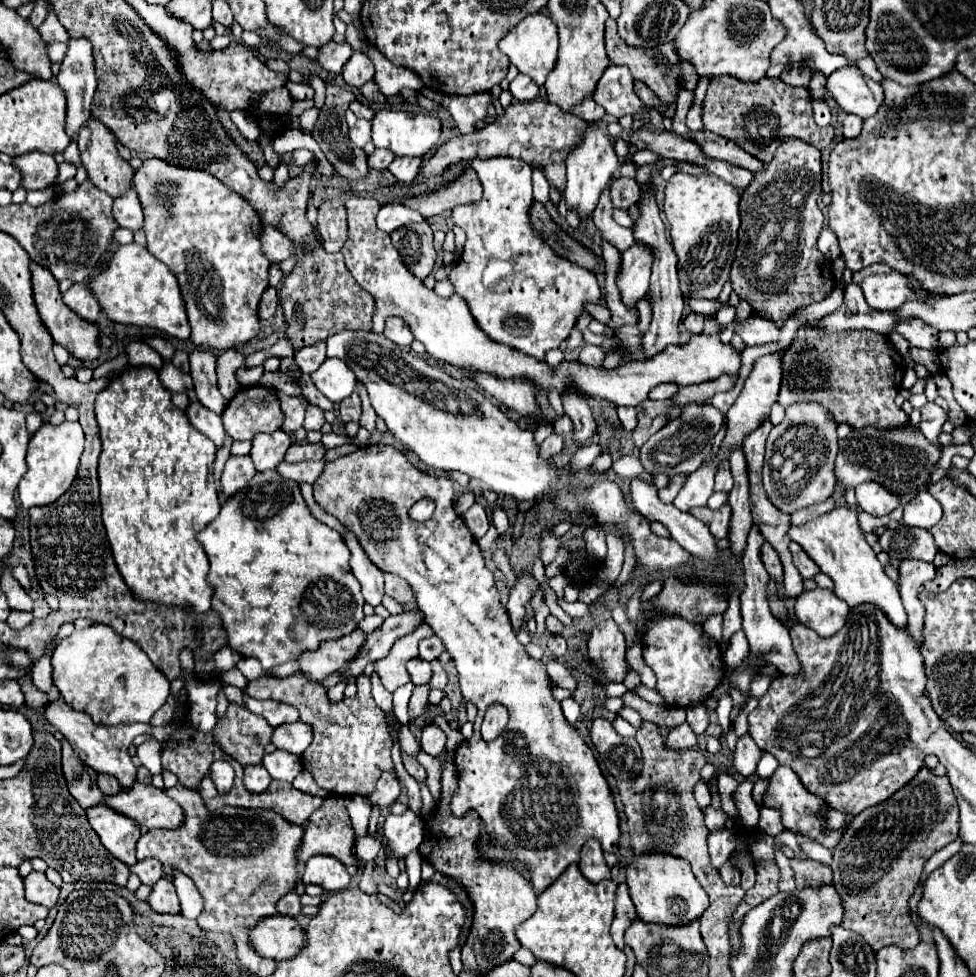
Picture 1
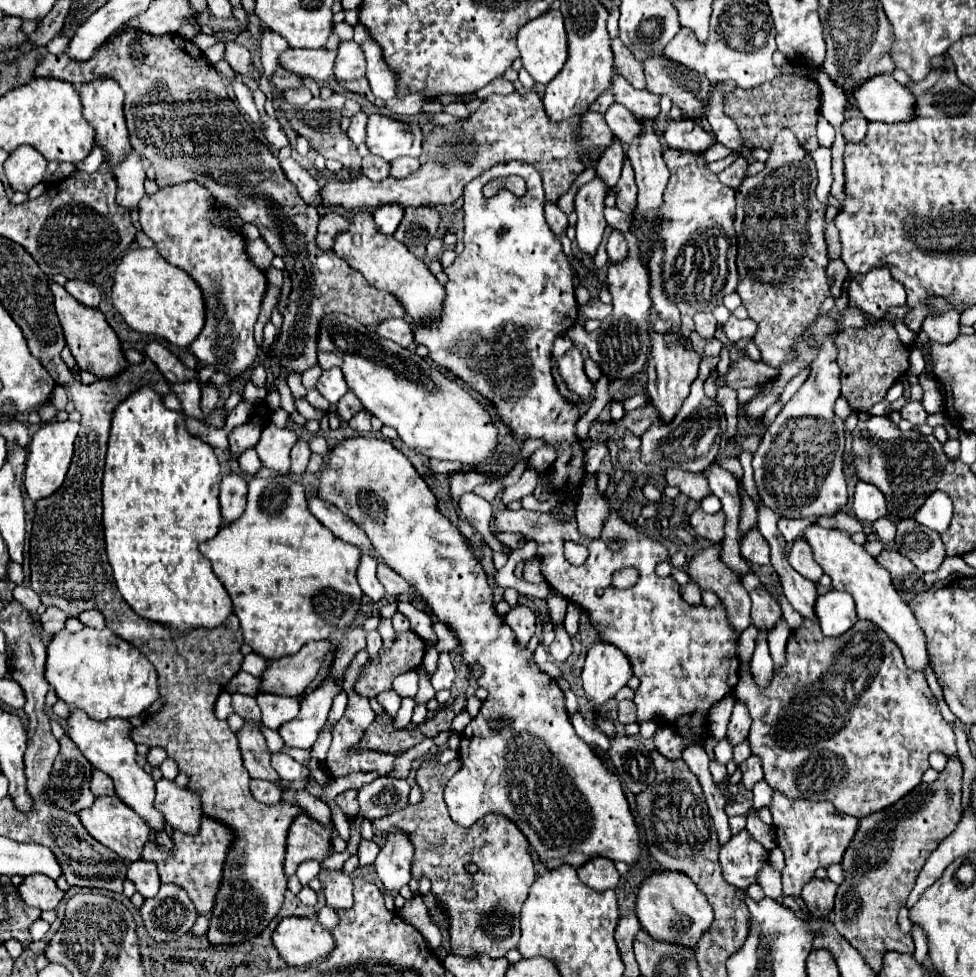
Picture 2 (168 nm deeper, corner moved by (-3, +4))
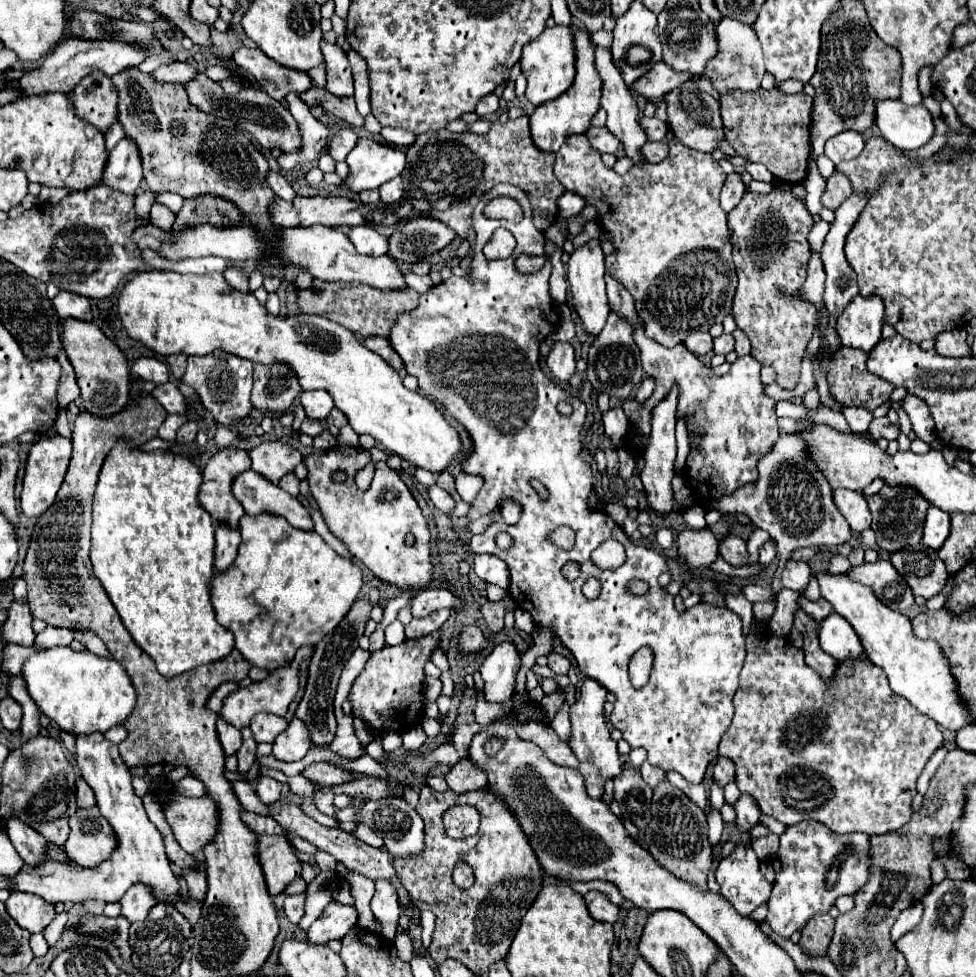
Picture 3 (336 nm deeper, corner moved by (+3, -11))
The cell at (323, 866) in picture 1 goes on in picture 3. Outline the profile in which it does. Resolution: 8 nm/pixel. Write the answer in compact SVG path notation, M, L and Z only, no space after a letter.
M332 903L332 911L322 911L322 915L310 925L308 939L318 945L326 945L330 939L342 939L356 919L358 913L354 907Z

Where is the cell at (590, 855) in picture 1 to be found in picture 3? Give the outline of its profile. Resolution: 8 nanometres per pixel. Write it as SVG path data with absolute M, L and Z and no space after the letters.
M588 891L584 895L584 901L588 905L588 911L594 919L598 921L606 921L606 923L614 923L618 919L618 907L610 903L610 899L598 891Z

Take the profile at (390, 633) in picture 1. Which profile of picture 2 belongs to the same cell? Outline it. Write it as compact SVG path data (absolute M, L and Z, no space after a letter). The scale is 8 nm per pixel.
M324 682L320 688L316 688L314 692L310 692L304 700L302 700L302 708L300 714L296 716L296 720L290 720L288 724L280 726L280 736L284 740L286 746L292 748L312 748L312 744L318 738L318 732L322 730L330 706L332 706L332 698L342 692L342 682Z

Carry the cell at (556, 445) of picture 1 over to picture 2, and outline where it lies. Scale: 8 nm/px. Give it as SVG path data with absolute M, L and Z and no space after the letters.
M524 470L524 474L520 476L520 480L518 480L514 486L504 488L504 492L502 492L502 502L508 506L510 502L520 500L520 498L532 494L534 488L536 488L536 484L538 484L538 476L536 476L536 472L532 472L532 470Z

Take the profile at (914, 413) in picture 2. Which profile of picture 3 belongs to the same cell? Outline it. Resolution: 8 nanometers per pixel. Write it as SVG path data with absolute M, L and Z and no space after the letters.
M880 417L880 419L874 419L874 421L870 423L868 433L870 433L874 439L884 437L884 439L888 439L888 441L894 441L894 439L898 439L898 435L900 435L900 427L898 427L898 425L892 425L888 417Z

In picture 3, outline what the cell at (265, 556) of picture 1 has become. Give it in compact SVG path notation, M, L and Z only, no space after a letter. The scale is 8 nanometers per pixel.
M262 511L240 519L242 543L234 563L210 579L218 623L234 633L236 649L260 669L276 671L304 645L318 645L350 611L362 587L362 569L340 557L316 531L292 527L280 515Z

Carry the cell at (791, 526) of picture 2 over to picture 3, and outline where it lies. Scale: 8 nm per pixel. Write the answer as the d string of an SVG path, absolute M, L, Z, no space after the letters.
M768 539L768 541L760 547L760 563L768 565L768 563L774 559L774 555L776 555L776 543L774 543L774 539Z

